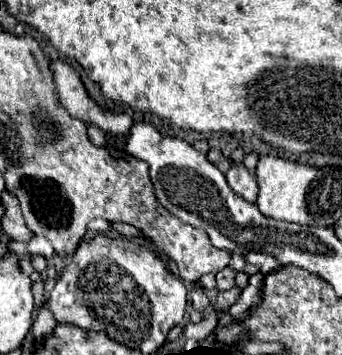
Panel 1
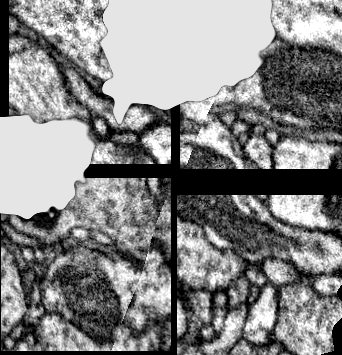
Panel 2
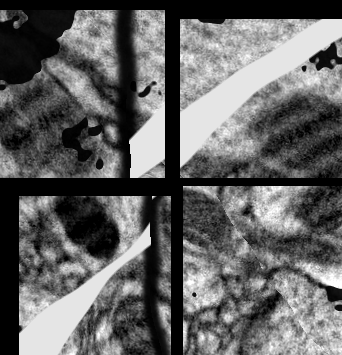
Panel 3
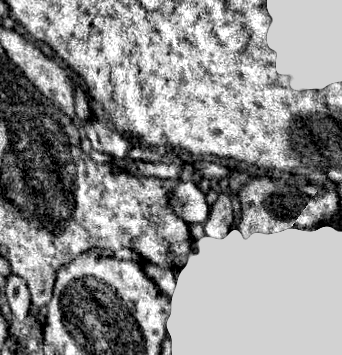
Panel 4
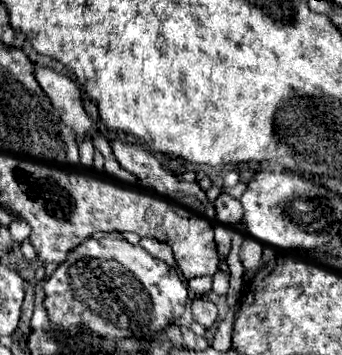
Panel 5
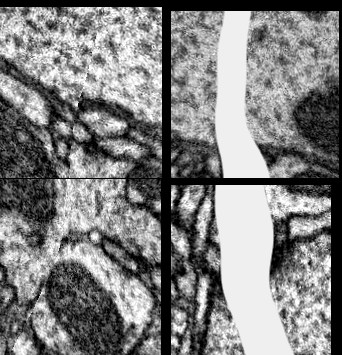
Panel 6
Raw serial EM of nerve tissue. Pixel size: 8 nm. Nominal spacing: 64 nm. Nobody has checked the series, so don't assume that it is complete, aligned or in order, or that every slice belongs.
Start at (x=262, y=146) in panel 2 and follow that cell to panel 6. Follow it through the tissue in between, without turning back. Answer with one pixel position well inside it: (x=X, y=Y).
(x=193, y=194)

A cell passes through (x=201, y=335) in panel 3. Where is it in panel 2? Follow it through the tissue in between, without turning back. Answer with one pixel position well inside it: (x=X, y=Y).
(x=201, y=301)

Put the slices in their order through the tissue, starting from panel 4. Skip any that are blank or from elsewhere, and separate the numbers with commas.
4, 6, 5, 3, 1, 2

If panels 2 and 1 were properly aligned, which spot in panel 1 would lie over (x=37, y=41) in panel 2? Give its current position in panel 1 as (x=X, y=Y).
(x=41, y=44)

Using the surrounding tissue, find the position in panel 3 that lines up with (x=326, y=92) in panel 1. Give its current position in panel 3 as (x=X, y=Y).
(x=316, y=120)

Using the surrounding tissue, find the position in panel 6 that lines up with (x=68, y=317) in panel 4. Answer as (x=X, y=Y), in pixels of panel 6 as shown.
(x=55, y=300)

